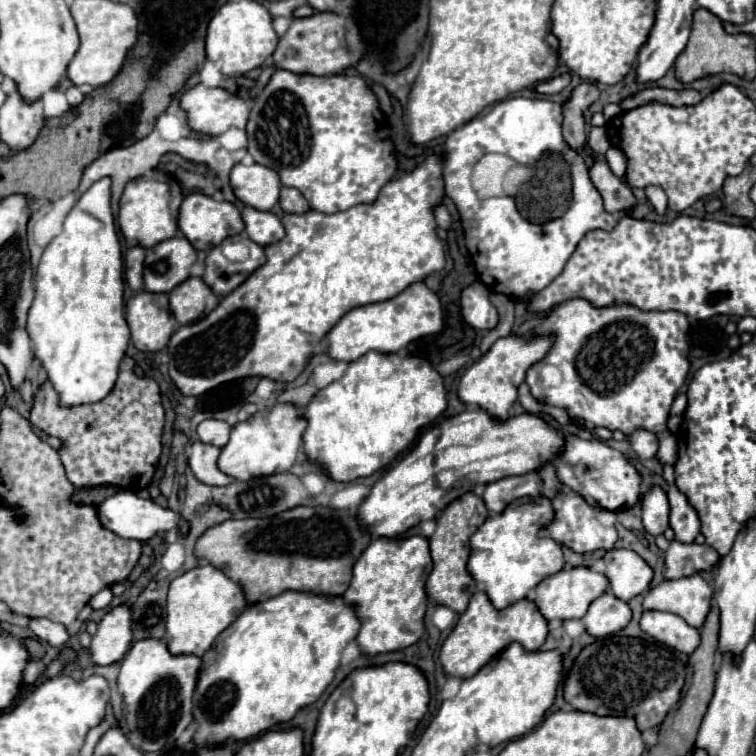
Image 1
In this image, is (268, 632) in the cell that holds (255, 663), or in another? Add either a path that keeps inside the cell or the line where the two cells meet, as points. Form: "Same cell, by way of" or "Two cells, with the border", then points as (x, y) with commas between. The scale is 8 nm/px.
Same cell, by way of (252, 659)

